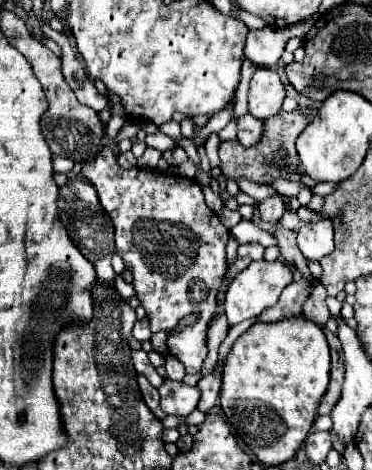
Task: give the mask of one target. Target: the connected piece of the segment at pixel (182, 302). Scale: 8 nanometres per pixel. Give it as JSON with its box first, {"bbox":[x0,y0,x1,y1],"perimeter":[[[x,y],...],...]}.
{"bbox":[84,145,228,373],"perimeter":[[[106,145],[94,161],[84,163],[84,177],[96,187],[100,203],[104,211],[110,215],[116,233],[116,251],[124,259],[124,265],[134,275],[134,289],[140,299],[140,305],[146,309],[150,319],[150,329],[156,331],[172,331],[184,317],[198,315],[192,325],[186,325],[182,331],[168,335],[166,345],[168,353],[174,355],[186,369],[186,373],[198,373],[206,349],[206,331],[208,321],[216,311],[216,293],[222,285],[222,277],[226,273],[226,237],[228,229],[220,225],[216,213],[206,205],[204,193],[194,179],[178,177],[160,171],[144,171],[144,169],[120,169],[110,145]]]}

